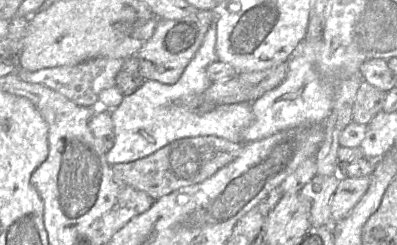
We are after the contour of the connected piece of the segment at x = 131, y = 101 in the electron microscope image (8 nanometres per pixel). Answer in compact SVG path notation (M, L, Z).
M214 20L200 48L176 83L168 85L155 80L145 80L134 93L124 97L120 105L111 110L114 145L105 155L110 166L144 158L165 145L186 137L217 136L233 143L241 143L242 132L254 120L251 103L221 104L202 114L194 112L194 109L186 104L192 97L202 95L212 84L206 69L218 60L215 46Z

